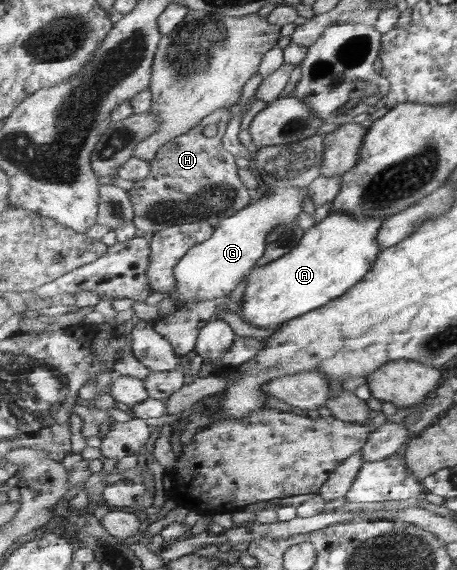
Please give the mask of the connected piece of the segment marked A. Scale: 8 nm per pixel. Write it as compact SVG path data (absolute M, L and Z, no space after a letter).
M343 211L329 213L322 221L305 230L305 234L292 252L267 266L257 265L248 275L244 284L244 303L240 317L256 327L277 329L281 323L283 325L285 322L324 308L333 299L346 294L351 287L360 283L375 265L376 258L382 251L378 237L384 222L385 219L379 217L358 220L355 219L355 215L348 215Z

